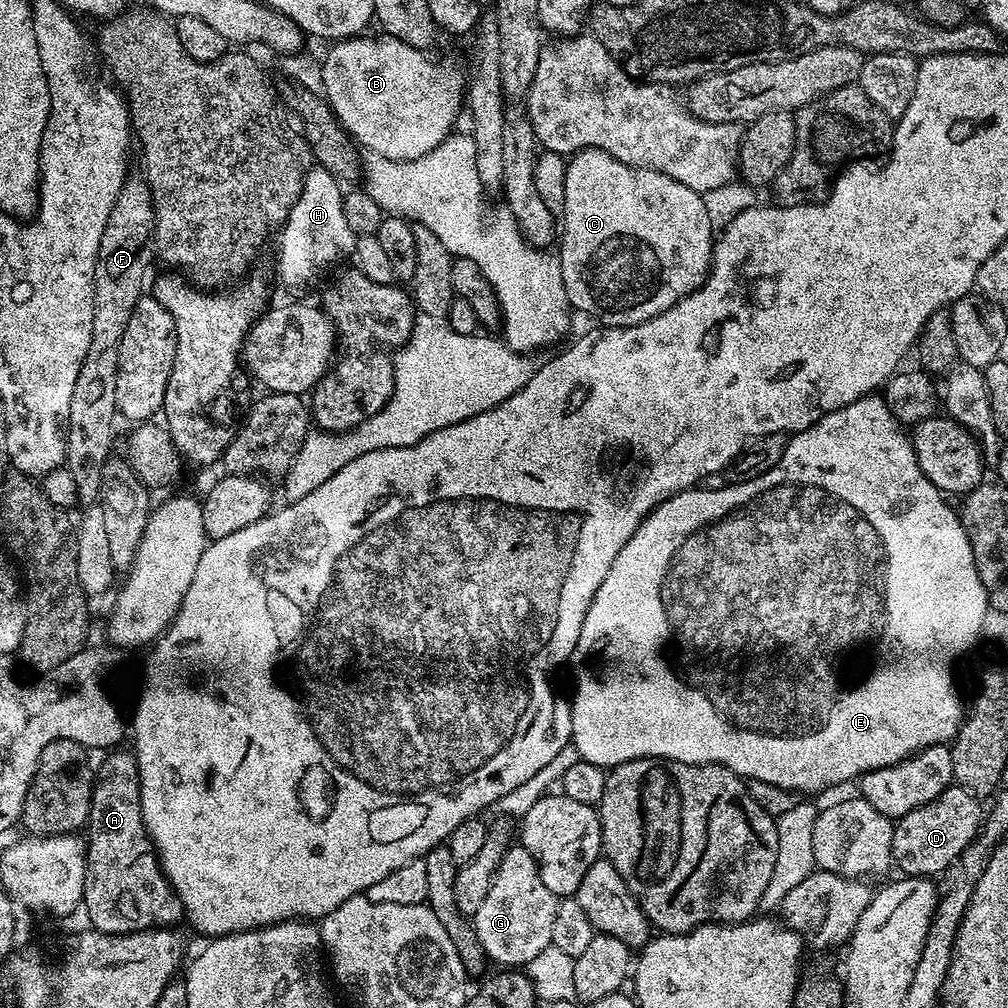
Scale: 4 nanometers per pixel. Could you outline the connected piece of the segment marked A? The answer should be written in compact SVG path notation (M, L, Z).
M113 751L98 768L92 781L92 801L88 811L86 825L86 855L84 857L84 899L83 911L88 911L88 920L93 929L101 932L108 928L108 916L116 916L116 912L124 912L128 920L120 920L124 928L132 928L136 932L136 924L147 924L149 929L161 926L172 926L176 919L185 915L184 907L177 899L172 885L160 871L160 861L153 849L152 840L144 829L142 806L140 805L140 775L135 755L131 751Z

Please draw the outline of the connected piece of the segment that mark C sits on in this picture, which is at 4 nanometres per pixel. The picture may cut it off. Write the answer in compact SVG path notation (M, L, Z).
M585 150L577 152L567 161L564 170L564 202L562 205L562 211L564 211L564 233L560 236L560 252L558 251L558 259L560 261L560 269L562 270L562 282L564 283L564 293L568 296L568 303L573 309L576 308L580 312L585 312L592 320L597 320L597 325L606 328L629 328L635 324L641 324L646 322L650 318L654 318L658 314L662 314L666 310L670 310L670 306L674 306L682 298L686 298L695 292L696 289L701 288L704 285L705 280L708 278L708 267L712 265L712 246L714 243L714 225L711 215L708 210L708 206L705 197L701 193L695 192L688 186L684 186L681 182L676 182L674 178L667 177L666 174L656 173L653 169L646 168L631 168L629 164L623 164L618 162L610 154L605 152L598 152L595 150Z

